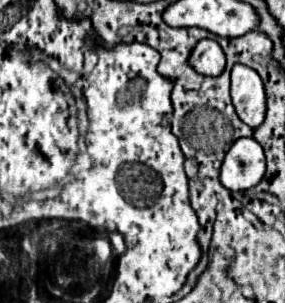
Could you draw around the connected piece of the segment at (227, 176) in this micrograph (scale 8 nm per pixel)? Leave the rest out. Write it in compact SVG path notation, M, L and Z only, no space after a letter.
M239 138L221 166L221 184L229 190L249 190L265 176L265 154L257 140Z

